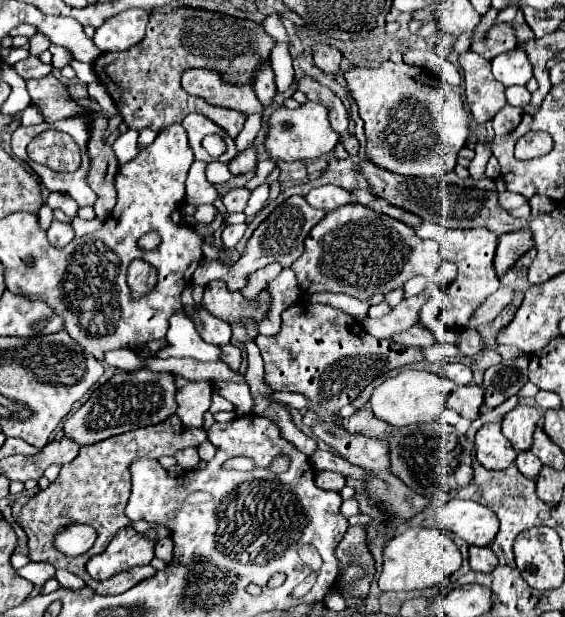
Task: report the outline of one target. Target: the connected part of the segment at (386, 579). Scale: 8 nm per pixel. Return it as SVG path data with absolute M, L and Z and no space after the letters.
M409 527L403 533L397 533L383 549L383 571L379 575L379 589L413 591L435 587L447 577L451 577L459 567L461 567L461 553L447 533L427 527Z

